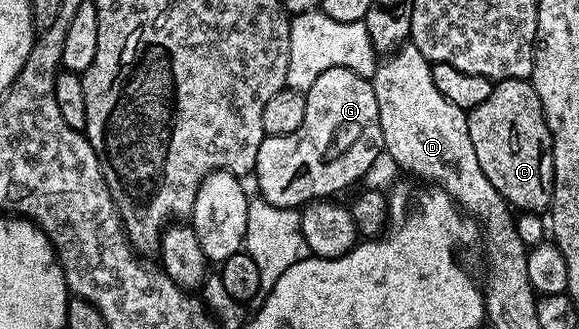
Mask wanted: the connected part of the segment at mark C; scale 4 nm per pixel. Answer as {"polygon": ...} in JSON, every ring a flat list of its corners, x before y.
{"polygon":[[528,79,498,80,491,98,468,109,467,115,471,146,475,146,475,158,487,174,487,182,514,209,522,208,525,214,544,213,553,193,553,139,532,83]]}

